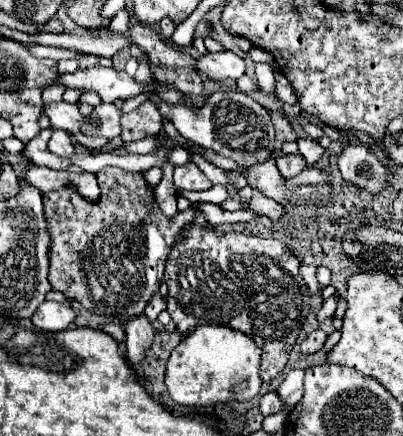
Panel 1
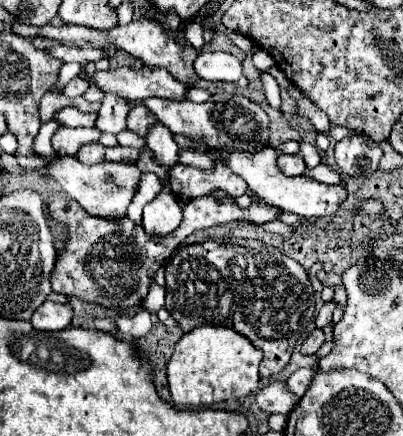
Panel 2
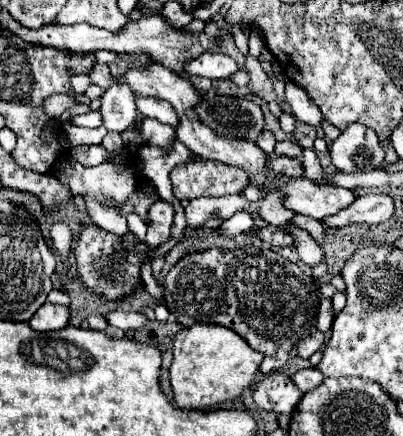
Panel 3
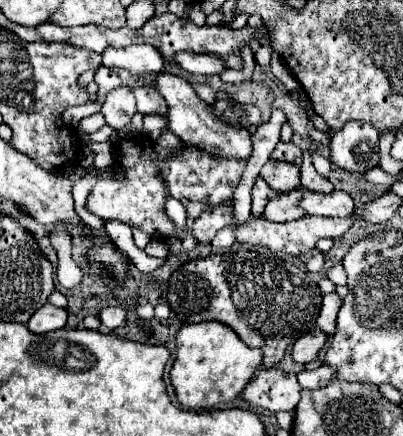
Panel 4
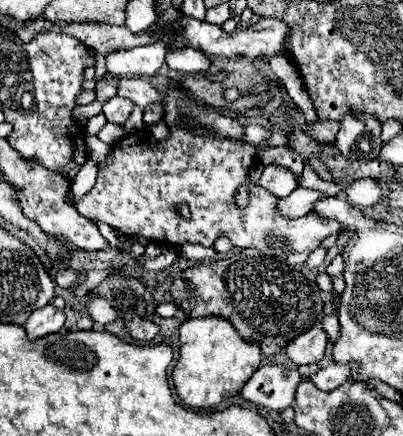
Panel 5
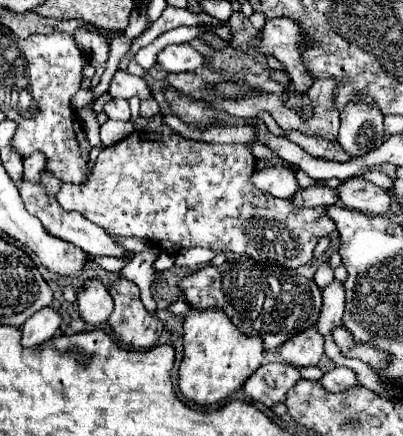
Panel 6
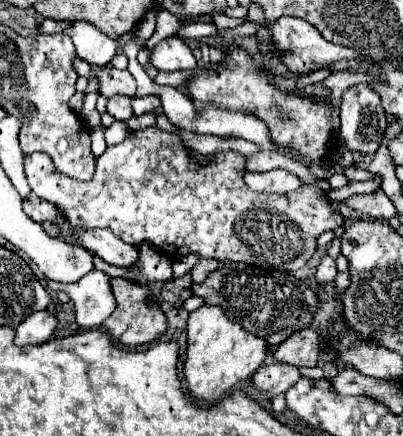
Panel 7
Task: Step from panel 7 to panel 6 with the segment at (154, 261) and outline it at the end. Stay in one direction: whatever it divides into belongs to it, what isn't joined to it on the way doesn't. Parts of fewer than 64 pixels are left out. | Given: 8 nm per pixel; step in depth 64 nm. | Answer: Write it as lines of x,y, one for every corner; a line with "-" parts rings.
146,248
146,250
138,252
132,258
132,262
128,266
124,266
122,272
120,272
124,278
132,280
140,288
142,303
146,310
151,313
157,309
156,302
151,294
151,286
152,280
154,280
154,274
156,274
156,270
152,268
152,264
158,258
158,252
160,250
156,250
156,248

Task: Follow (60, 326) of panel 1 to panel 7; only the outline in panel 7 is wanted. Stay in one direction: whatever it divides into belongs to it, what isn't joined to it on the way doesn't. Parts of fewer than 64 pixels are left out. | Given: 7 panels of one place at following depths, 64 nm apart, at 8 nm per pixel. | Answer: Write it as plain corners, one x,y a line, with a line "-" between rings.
50,308
34,312
32,316
28,316
28,320
24,320
24,324
16,328
16,346
24,348
48,342
56,330
56,324
56,312
52,312

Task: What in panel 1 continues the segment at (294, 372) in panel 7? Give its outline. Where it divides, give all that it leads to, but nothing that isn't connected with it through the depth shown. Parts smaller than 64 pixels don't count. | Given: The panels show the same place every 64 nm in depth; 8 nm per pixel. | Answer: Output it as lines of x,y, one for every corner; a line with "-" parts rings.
268,392
266,396
260,398
260,414
262,414
264,418
266,418
266,416
272,416
272,414
276,414
276,412
282,412
282,410
284,410
284,406
280,404
276,392

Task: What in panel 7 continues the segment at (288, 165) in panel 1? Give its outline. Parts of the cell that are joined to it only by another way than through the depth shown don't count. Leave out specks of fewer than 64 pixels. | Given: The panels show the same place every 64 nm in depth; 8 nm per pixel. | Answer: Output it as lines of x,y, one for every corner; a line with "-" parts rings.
270,170
270,172
250,172
244,176
246,184
256,190
256,192
272,192
272,194
288,194
294,192
296,188
302,186
302,180
294,174
290,174
288,170

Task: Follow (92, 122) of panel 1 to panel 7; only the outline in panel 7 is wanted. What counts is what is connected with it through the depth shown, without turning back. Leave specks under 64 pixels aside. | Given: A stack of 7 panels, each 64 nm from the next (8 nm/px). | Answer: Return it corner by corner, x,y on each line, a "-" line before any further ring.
124,96
110,98
108,100
108,106
106,106
106,112
112,118
116,118
116,120
130,120
134,116
132,106
130,106
130,98
124,98

